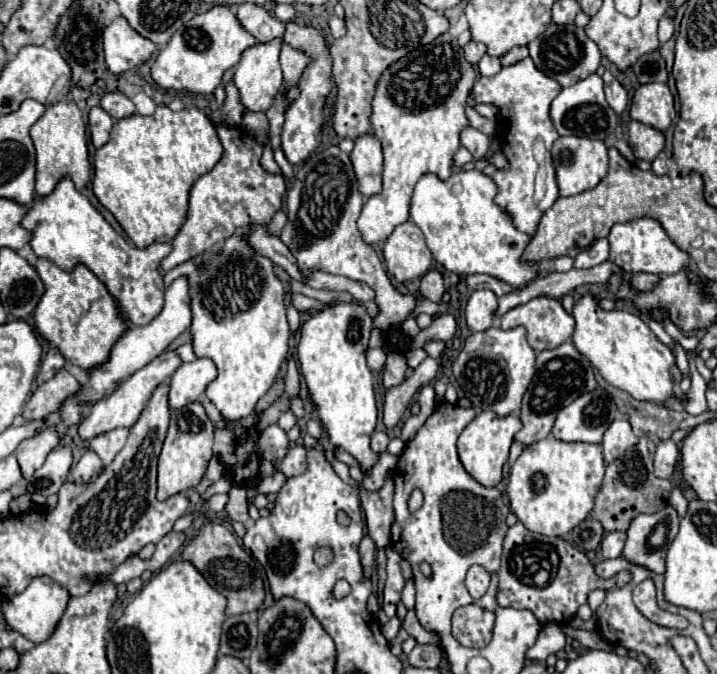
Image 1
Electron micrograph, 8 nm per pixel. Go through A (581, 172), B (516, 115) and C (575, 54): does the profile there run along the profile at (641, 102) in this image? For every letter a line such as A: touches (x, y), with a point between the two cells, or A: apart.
A: apart
B: apart
C: apart

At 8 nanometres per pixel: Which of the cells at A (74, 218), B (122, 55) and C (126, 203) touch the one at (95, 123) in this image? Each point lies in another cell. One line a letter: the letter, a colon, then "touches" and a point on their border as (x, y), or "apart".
A: apart
B: apart
C: touches (109, 136)

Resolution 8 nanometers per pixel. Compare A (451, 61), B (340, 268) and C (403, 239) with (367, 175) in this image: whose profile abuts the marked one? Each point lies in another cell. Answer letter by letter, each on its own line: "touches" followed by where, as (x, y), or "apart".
A: touches (382, 165)
B: touches (355, 177)
C: apart

